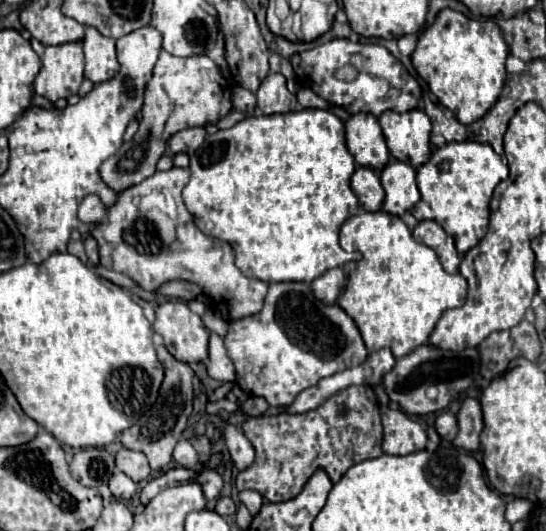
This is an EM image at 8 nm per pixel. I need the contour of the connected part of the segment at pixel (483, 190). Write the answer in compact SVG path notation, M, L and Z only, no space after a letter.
M477 141L447 143L439 147L431 159L417 169L417 185L421 201L415 205L413 215L423 221L437 221L447 235L455 239L459 255L465 255L487 233L489 227L489 201L491 193L503 179L509 177L509 167L491 145Z

